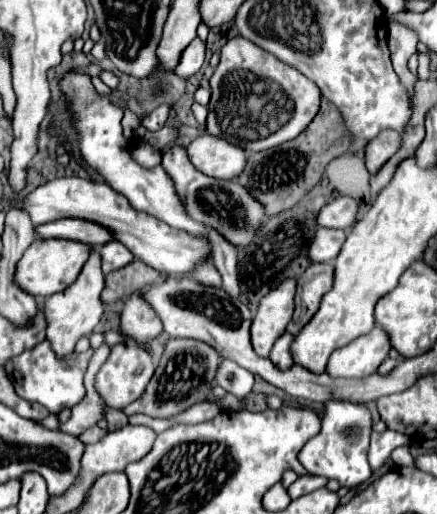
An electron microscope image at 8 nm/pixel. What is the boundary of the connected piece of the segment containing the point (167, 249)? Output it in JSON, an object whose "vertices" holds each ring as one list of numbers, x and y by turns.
{"vertices":[[56,178,48,184,38,186,34,192,30,192,20,204,20,210,24,210,34,226,48,224,62,218,92,218,94,222,102,222,102,226,110,226,114,230,116,240,120,240,128,250,146,262,148,266,166,272,166,274,190,274,198,268,200,262,212,258,212,244,208,236,192,236,184,230,172,228,164,222,160,222,154,216,142,214,126,202,118,192,110,190,110,186,102,182,92,182,86,178]]}

